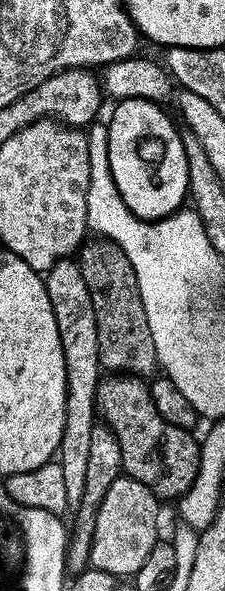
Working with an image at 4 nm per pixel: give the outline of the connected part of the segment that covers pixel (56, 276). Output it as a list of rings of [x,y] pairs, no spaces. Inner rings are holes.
[[[73,258],[58,260],[44,275],[45,290],[52,304],[56,327],[60,334],[60,345],[64,352],[65,365],[65,421],[61,433],[58,460],[63,468],[64,484],[67,490],[69,514],[79,511],[83,498],[85,469],[88,468],[89,441],[92,440],[92,427],[96,423],[97,405],[95,395],[102,378],[99,363],[95,308],[92,307],[88,285],[83,272]]]

